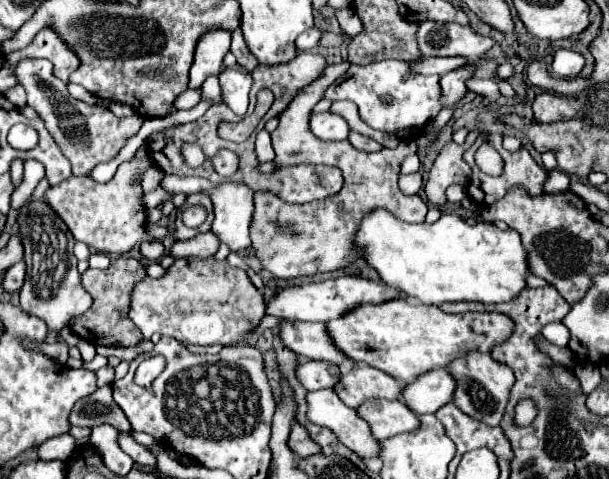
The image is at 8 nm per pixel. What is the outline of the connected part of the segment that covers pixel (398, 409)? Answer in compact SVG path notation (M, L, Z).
M371 398L357 408L357 414L369 422L371 434L385 440L401 432L411 432L419 426L417 416L401 400L379 400Z

